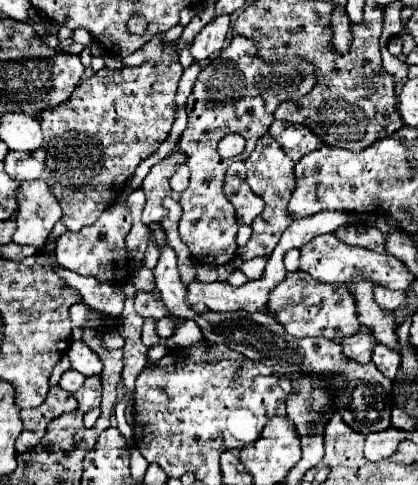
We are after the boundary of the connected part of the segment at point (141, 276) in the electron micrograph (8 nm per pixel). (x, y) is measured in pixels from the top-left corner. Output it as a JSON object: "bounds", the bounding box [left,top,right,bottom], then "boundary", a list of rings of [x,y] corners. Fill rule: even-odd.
{"bounds":[131,267,159,295],"boundary":[[[143,267],[143,269],[137,273],[137,277],[133,277],[131,281],[135,283],[135,289],[137,289],[137,291],[149,291],[149,293],[153,293],[153,295],[159,295],[159,291],[155,289],[155,283],[153,283],[153,273],[151,273],[151,269]]]}

